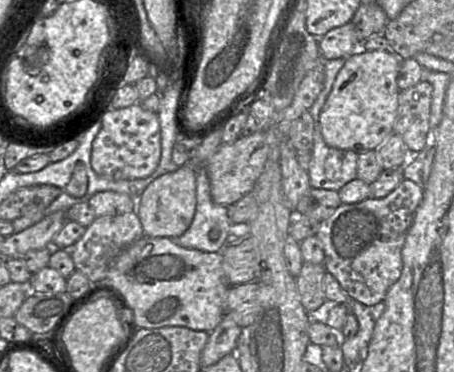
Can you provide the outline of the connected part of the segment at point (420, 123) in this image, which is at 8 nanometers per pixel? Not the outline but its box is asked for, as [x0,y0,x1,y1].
[393,80,432,152]

